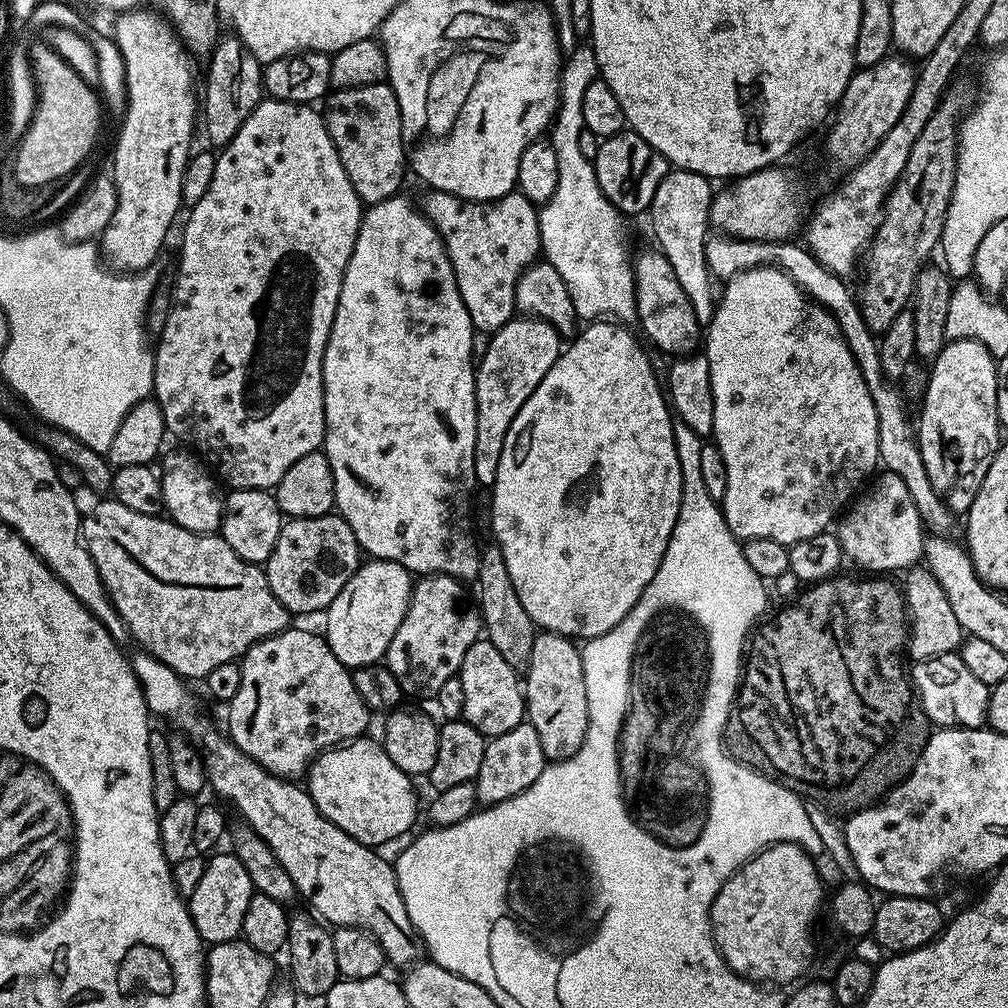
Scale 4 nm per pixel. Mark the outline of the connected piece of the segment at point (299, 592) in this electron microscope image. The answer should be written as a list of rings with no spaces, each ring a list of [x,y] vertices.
[[[339,514],[315,516],[314,518],[288,518],[281,523],[278,542],[274,542],[274,550],[266,565],[270,590],[274,590],[274,598],[286,606],[289,614],[296,612],[323,613],[338,598],[338,594],[346,586],[362,563],[362,549],[354,538],[350,526]]]

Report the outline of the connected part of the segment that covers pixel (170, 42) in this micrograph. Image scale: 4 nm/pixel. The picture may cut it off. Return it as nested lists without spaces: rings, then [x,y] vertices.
[[[137,6],[129,11],[121,12],[115,17],[116,32],[114,31],[114,39],[118,50],[125,62],[125,86],[128,92],[128,108],[125,110],[124,119],[119,122],[120,137],[116,140],[116,149],[112,152],[112,169],[110,175],[116,181],[116,193],[118,194],[118,206],[114,210],[114,218],[110,218],[110,222],[106,226],[104,235],[99,237],[98,248],[102,253],[103,259],[107,261],[113,269],[135,274],[141,270],[152,266],[156,260],[156,255],[164,248],[164,239],[168,236],[168,231],[172,228],[172,223],[176,220],[176,211],[182,208],[180,195],[182,194],[182,178],[184,171],[188,165],[190,157],[193,155],[192,135],[198,130],[198,92],[196,96],[196,72],[192,69],[194,63],[193,57],[190,55],[183,42],[178,39],[176,32],[172,29],[172,25],[155,10],[147,10],[143,12],[143,7]]]

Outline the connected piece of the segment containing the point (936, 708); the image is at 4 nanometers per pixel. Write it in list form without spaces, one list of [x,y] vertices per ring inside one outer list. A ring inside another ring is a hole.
[[[956,652],[919,661],[916,691],[933,725],[942,728],[983,728],[988,718],[989,685],[978,682]]]

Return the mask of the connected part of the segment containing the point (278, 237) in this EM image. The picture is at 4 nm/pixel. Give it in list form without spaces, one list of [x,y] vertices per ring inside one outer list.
[[[264,98],[232,139],[219,149],[210,190],[202,194],[197,204],[191,205],[189,212],[192,213],[184,224],[176,289],[171,289],[168,317],[158,332],[160,345],[154,348],[156,365],[152,390],[164,415],[165,429],[184,443],[181,445],[202,454],[215,475],[225,485],[232,484],[228,486],[233,489],[275,489],[282,474],[286,474],[298,458],[317,451],[324,442],[324,351],[338,306],[338,294],[342,290],[342,278],[358,238],[362,201],[338,158],[338,150],[324,125],[323,115],[316,110],[311,104]]]

